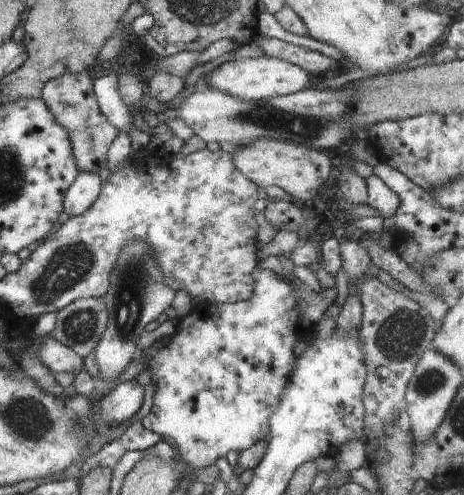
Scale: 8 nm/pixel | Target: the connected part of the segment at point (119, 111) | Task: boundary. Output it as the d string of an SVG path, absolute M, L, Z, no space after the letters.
M114 70L107 71L104 76L93 81L93 86L102 115L119 132L126 131L131 137L132 149L140 151L147 147L150 135L138 130L132 123L133 115L118 91L118 74Z

